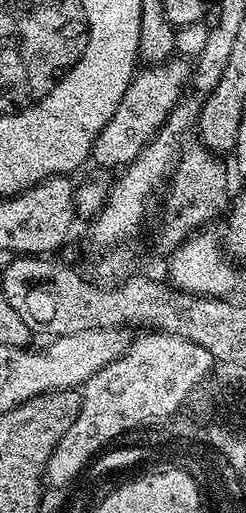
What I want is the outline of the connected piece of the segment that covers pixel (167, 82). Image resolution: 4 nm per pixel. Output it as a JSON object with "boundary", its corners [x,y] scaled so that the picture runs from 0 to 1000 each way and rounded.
{"boundary":[[[699,111],[663,123],[585,129],[533,156],[524,173],[508,173],[508,189],[492,189],[492,205],[476,205],[476,220],[443,228],[427,251],[411,251],[394,275],[370,285],[382,316],[419,326],[496,329],[561,306],[573,290],[589,290],[598,277],[679,234],[687,218],[744,191],[752,172],[776,160],[780,125],[728,113]]]}

